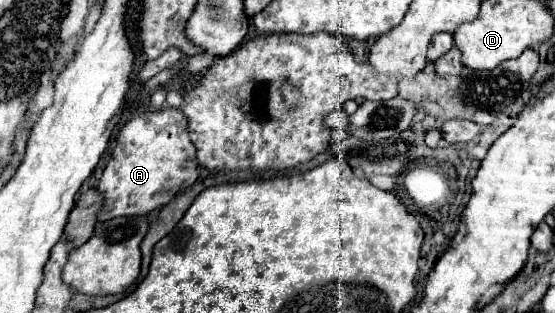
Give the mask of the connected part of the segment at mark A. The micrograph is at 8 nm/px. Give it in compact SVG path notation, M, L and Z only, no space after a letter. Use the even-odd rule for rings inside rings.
M178 110L136 114L120 128L112 158L98 182L96 190L104 194L104 206L98 212L98 220L106 222L118 216L146 216L152 210L164 208L180 190L192 186L196 178L196 146L188 138L186 118Z

